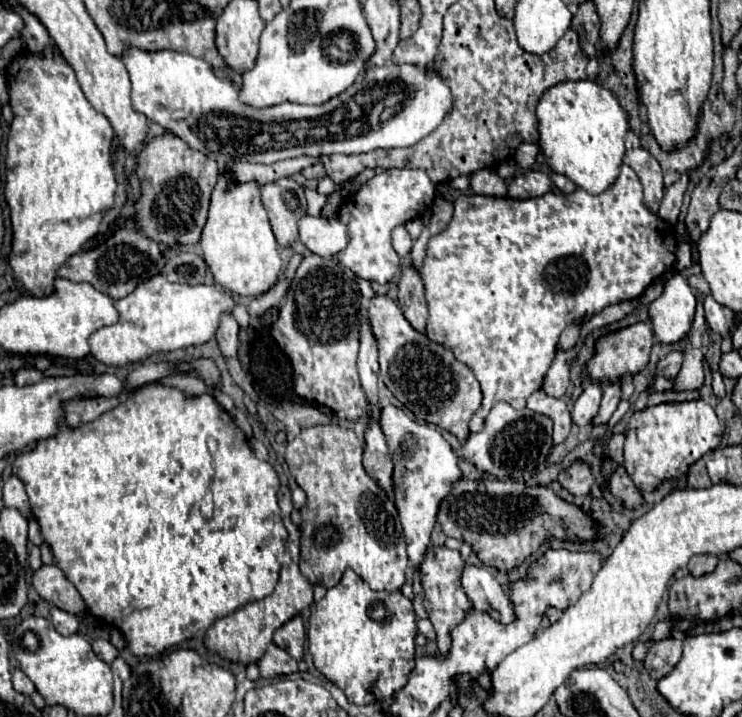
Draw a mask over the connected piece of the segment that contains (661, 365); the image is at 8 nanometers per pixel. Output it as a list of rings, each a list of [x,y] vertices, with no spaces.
[[[671,351],[667,357],[663,357],[657,363],[657,377],[677,377],[681,363],[683,363],[683,353],[681,351]]]

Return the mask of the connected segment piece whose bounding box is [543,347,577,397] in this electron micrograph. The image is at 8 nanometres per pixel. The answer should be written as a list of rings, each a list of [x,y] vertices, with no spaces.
[[[577,347],[569,349],[569,351],[557,351],[555,361],[545,377],[543,389],[547,395],[551,397],[565,397],[567,385],[569,385],[569,361],[577,355]]]

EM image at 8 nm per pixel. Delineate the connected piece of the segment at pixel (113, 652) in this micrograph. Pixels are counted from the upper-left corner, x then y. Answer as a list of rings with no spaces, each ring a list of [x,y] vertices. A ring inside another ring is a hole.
[[[97,639],[97,641],[93,641],[93,651],[95,651],[97,657],[103,659],[105,663],[111,663],[111,661],[119,655],[119,651],[117,651],[107,639]]]

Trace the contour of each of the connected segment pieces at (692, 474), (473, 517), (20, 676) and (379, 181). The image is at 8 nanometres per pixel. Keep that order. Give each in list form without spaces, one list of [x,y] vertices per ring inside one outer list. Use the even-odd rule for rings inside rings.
[[[701,457],[691,469],[689,469],[689,473],[687,473],[687,487],[691,487],[691,489],[703,489],[703,487],[711,487],[711,485],[715,485],[717,481],[713,479],[711,481],[711,477],[709,477],[709,473],[707,473],[707,461]]]
[[[491,479],[455,481],[451,487],[451,493],[445,495],[439,505],[437,523],[441,525],[441,529],[447,537],[459,539],[459,531],[461,531],[463,541],[471,545],[471,549],[477,553],[477,557],[485,565],[493,565],[501,571],[511,571],[513,567],[523,563],[523,559],[527,559],[533,551],[537,551],[539,545],[549,537],[555,537],[561,541],[589,541],[599,535],[595,521],[587,513],[583,513],[579,507],[569,505],[567,501],[559,499],[549,487],[527,487],[527,485],[523,485],[519,481],[511,481],[511,479],[509,481],[497,481],[497,479],[493,479],[493,481]]]
[[[19,667],[13,671],[13,687],[15,687],[15,691],[21,691],[23,695],[31,695],[35,691],[33,681]]]
[[[387,169],[375,175],[361,185],[359,191],[347,195],[339,207],[337,219],[345,223],[349,241],[345,249],[335,255],[337,261],[361,279],[377,281],[381,285],[389,283],[401,265],[401,259],[391,245],[391,231],[427,211],[433,205],[433,199],[435,185],[421,169]]]

